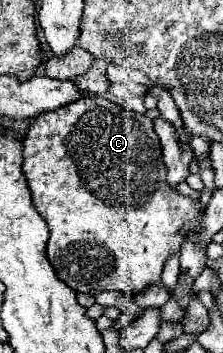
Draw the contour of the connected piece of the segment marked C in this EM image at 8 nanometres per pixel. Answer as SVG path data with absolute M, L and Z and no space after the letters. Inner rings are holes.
M99 95L97 97L81 97L79 101L73 101L65 107L55 109L55 111L37 113L35 121L27 127L27 133L21 143L23 143L23 173L25 173L27 185L31 189L33 205L49 227L47 259L53 265L57 277L73 291L83 291L83 293L91 293L91 295L97 291L118 291L128 296L134 296L153 283L161 283L161 271L163 271L165 259L171 253L177 253L181 243L185 241L185 235L179 235L179 231L189 221L195 221L195 225L191 227L191 231L195 231L201 225L201 209L203 207L199 201L183 197L181 193L177 193L175 189L171 189L167 185L167 181L165 181L167 171L161 161L161 147L159 147L159 137L153 131L153 119L147 115L141 115L141 113L127 111L121 105L115 105L113 101L99 97Z

